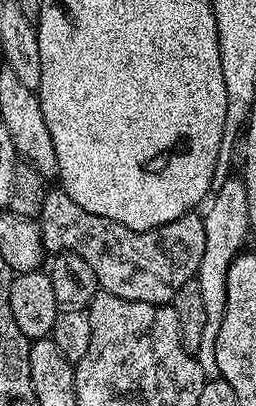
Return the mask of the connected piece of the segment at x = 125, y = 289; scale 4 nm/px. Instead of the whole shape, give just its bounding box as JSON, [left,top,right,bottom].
[40,189,204,305]

